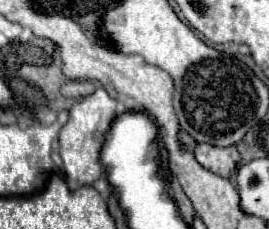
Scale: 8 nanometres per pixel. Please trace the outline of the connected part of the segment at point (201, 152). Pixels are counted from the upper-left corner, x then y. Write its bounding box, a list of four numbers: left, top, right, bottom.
[195,143,239,177]

